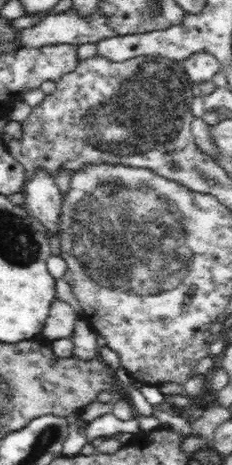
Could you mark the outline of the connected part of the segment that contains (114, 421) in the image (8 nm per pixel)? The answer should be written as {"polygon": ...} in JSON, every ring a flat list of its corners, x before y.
{"polygon":[[107,413,93,421,90,421,86,431,79,432,91,443,96,438,111,438,122,433,129,433,134,436,141,434,139,421,133,417,127,421,121,421,115,414]]}

